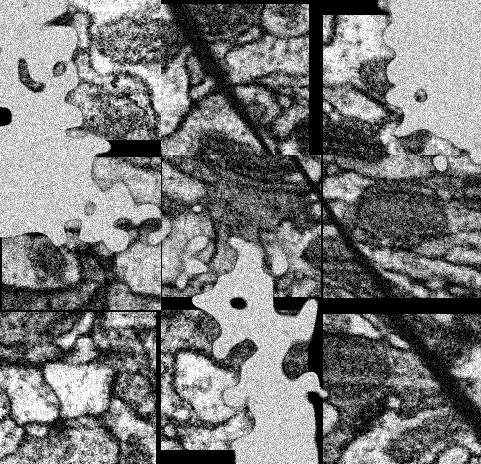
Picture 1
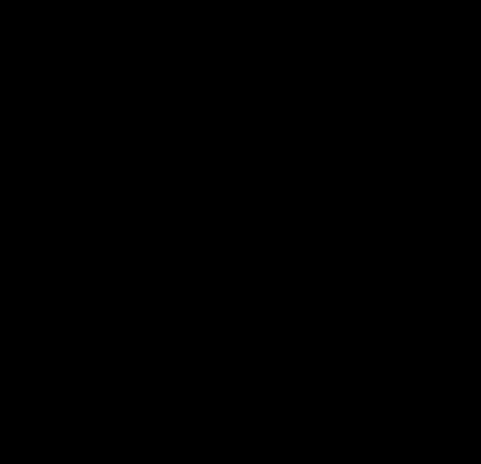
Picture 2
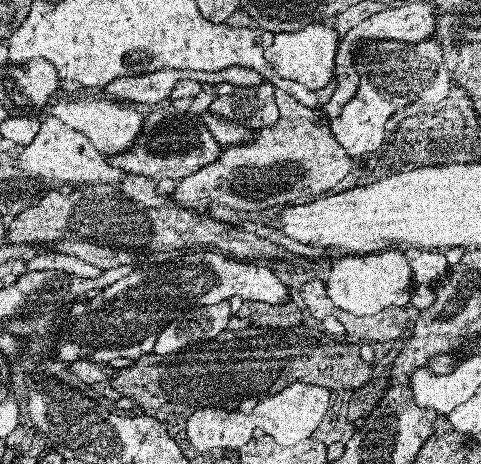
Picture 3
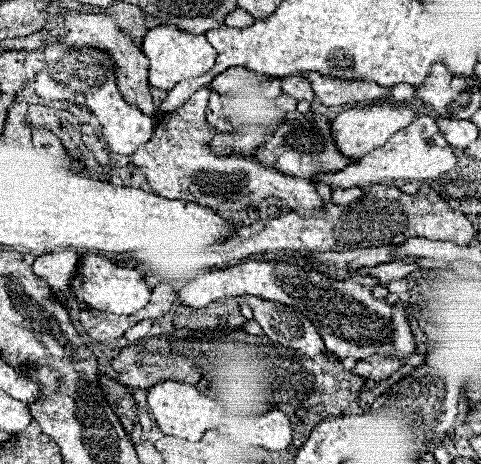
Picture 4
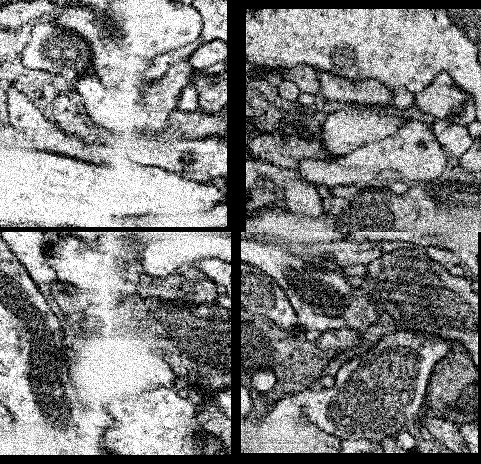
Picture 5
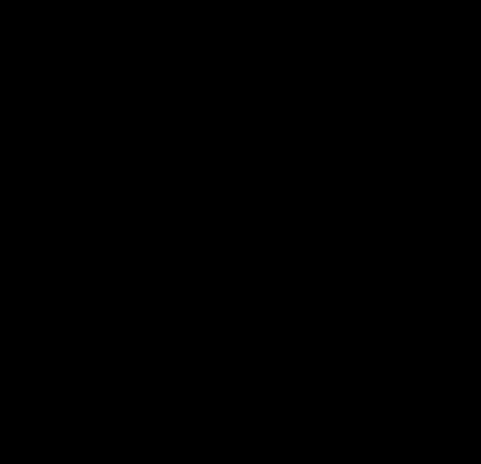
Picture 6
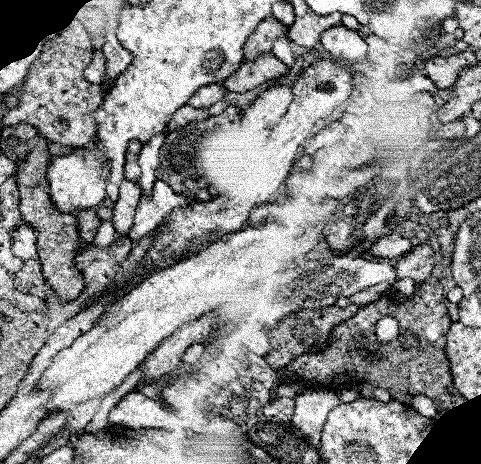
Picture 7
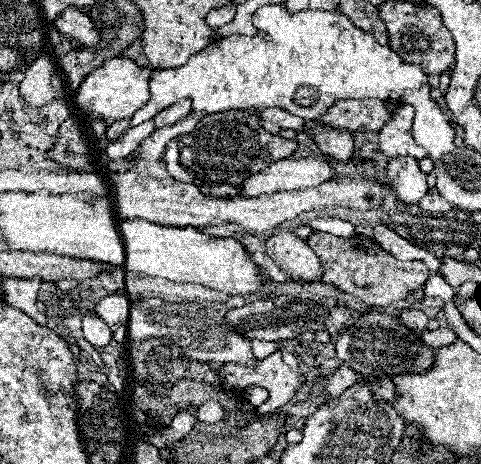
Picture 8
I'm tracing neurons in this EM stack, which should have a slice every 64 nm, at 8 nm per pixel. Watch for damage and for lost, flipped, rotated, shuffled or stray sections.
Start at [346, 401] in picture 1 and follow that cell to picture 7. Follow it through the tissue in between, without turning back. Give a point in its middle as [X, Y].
[354, 347]

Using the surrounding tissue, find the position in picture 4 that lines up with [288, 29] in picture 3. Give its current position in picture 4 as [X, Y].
[192, 29]

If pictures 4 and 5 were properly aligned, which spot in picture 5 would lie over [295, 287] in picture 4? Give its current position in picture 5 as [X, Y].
[271, 258]

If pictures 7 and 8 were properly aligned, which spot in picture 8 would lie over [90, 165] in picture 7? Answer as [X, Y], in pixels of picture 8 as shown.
[144, 83]

